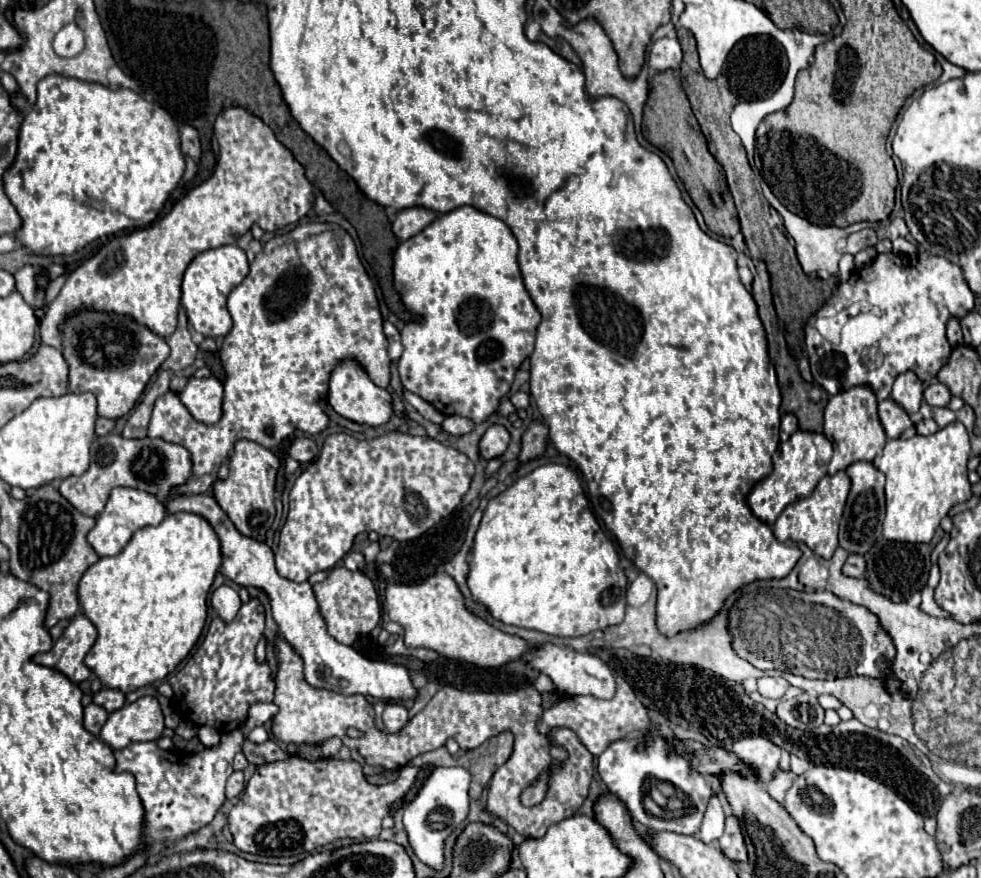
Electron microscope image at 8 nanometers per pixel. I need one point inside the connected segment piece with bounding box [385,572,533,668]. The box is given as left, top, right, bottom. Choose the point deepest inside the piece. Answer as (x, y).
(432, 612)

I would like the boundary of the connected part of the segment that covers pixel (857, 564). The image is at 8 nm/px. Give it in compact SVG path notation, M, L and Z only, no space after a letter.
M849 554L843 572L853 578L865 578L865 558L859 554Z

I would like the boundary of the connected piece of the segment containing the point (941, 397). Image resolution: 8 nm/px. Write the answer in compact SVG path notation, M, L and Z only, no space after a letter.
M933 382L925 388L923 392L923 400L929 404L929 406L947 406L951 398L951 392L949 388L945 388L941 382Z

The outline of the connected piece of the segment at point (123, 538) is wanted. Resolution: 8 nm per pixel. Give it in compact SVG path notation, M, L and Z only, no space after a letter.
M115 488L109 496L105 510L97 518L95 528L87 534L87 540L99 556L115 556L127 546L127 542L133 538L133 534L139 528L159 526L159 522L165 518L165 514L167 514L165 506L155 496L151 496L143 490L135 490L135 488Z

